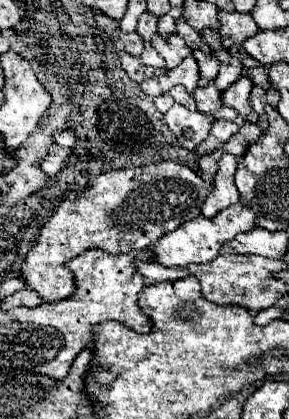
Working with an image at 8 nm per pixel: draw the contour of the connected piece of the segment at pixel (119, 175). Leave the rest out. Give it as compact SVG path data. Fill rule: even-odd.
M174 161L102 173L92 179L84 191L70 193L46 221L38 243L30 249L22 265L24 281L30 289L38 291L44 301L62 301L76 289L74 275L66 269L66 261L78 257L86 249L130 253L150 247L166 233L194 219L208 195L210 183L194 169Z

